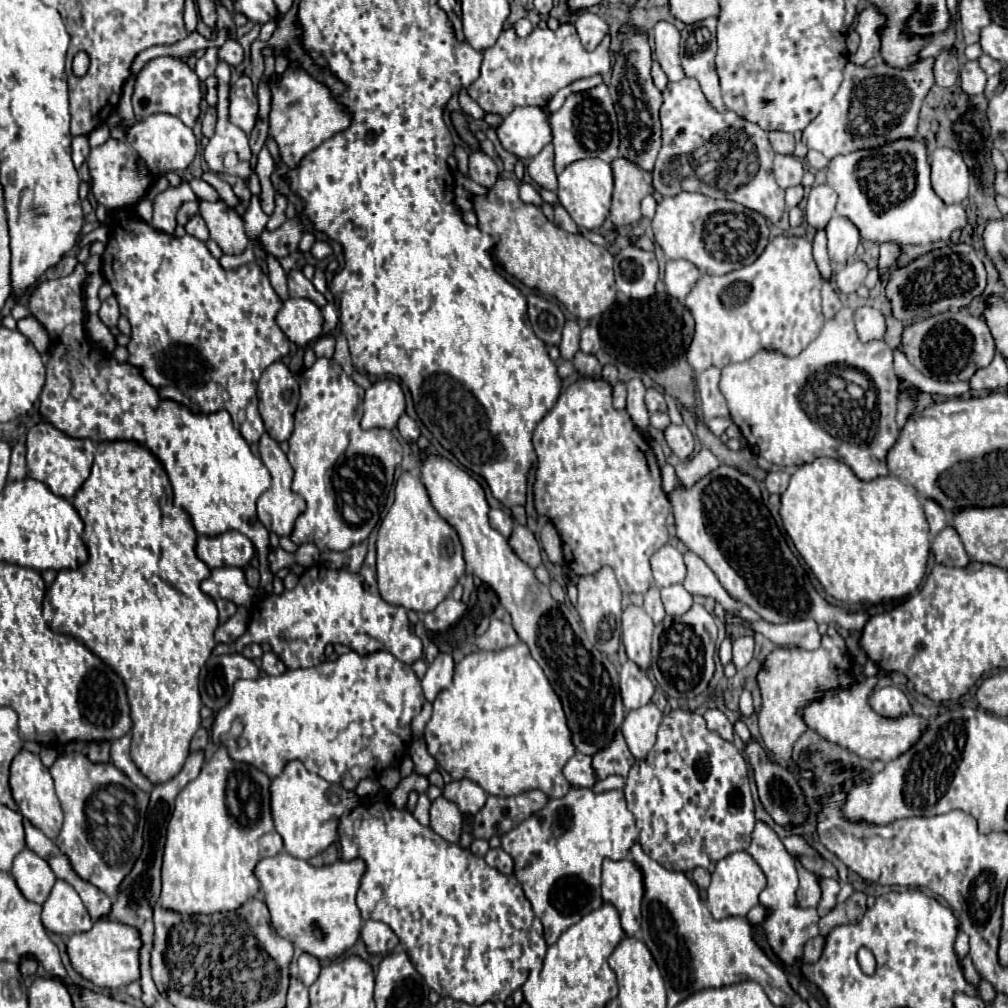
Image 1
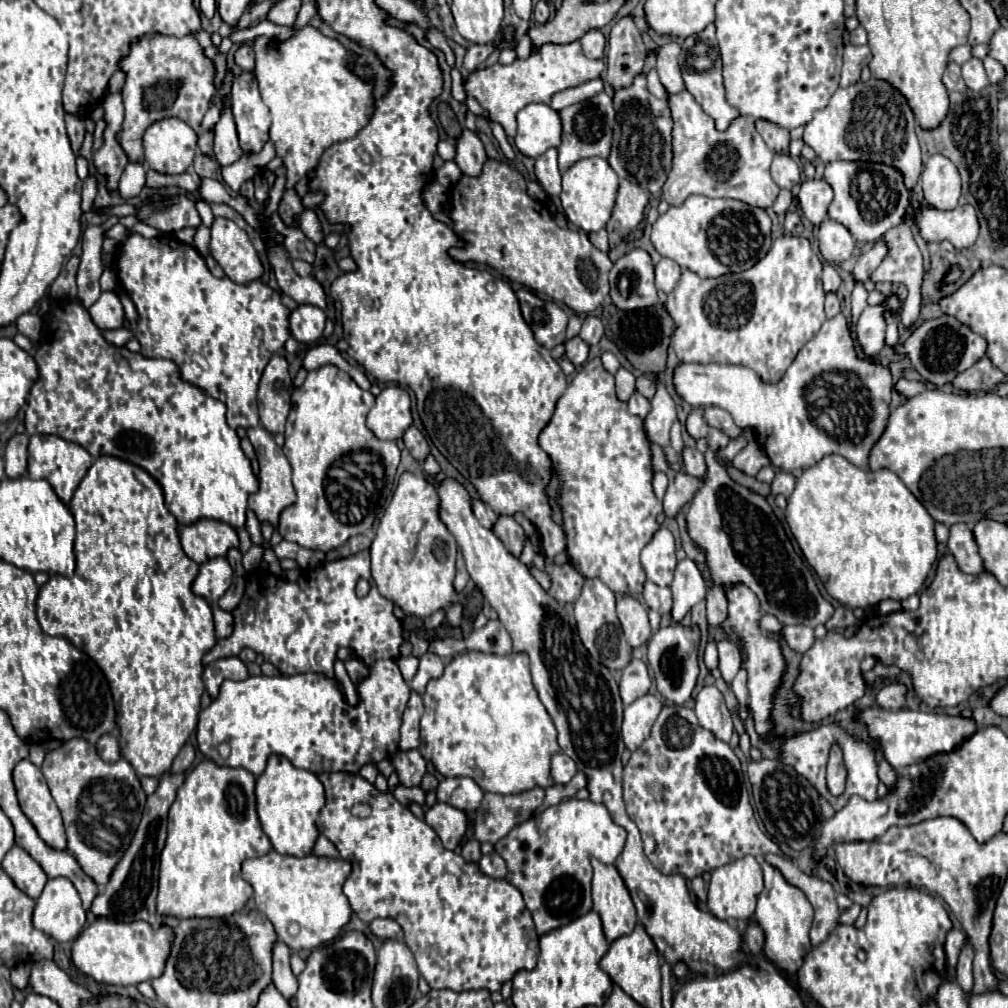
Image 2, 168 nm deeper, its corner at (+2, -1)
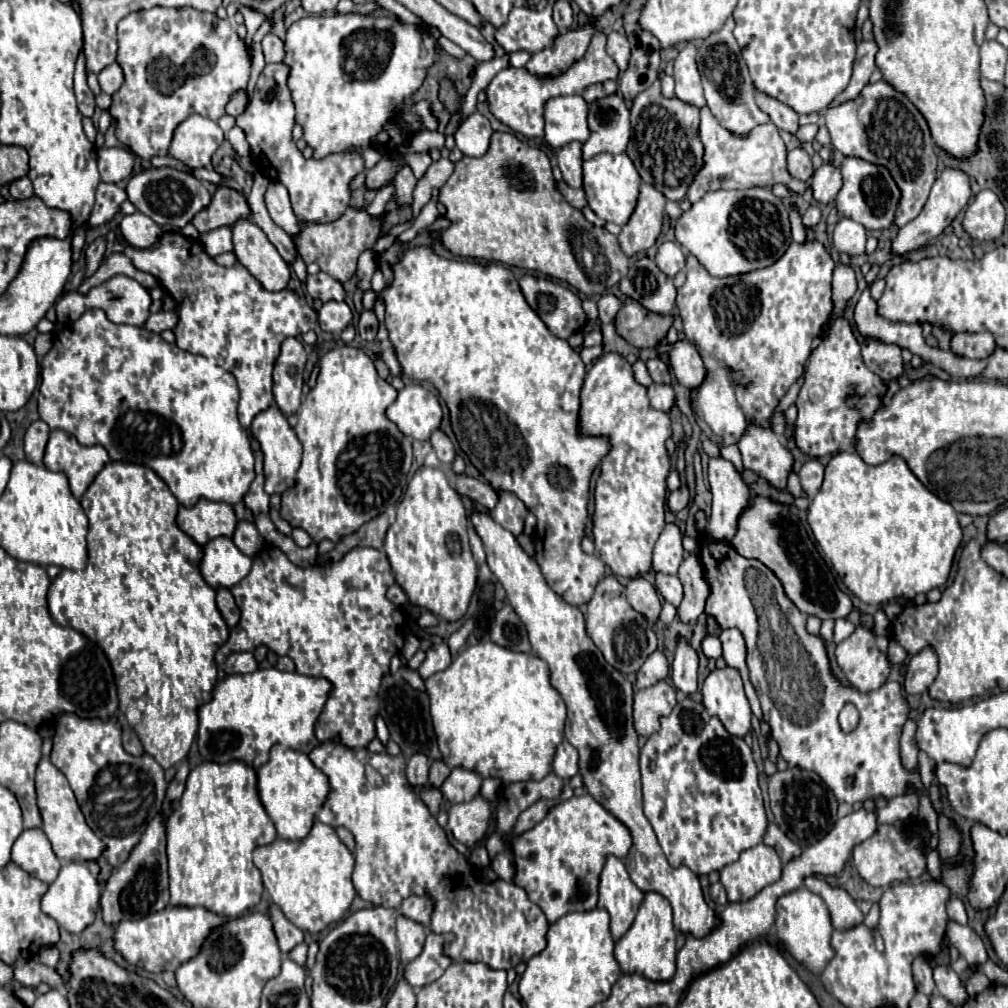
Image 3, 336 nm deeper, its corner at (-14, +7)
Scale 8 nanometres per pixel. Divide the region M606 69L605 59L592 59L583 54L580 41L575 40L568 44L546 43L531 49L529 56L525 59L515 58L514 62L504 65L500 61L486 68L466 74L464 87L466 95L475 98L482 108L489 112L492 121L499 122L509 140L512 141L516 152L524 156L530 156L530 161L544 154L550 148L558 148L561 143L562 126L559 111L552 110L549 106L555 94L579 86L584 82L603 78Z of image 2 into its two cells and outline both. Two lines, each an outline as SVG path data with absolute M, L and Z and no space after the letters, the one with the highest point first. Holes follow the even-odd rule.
M575 40L568 44L546 43L531 49L529 56L525 59L515 58L514 62L504 65L500 61L486 68L480 68L476 71L466 74L464 87L466 95L475 98L482 108L489 112L489 118L492 121L499 122L504 127L504 131L509 140L512 141L513 136L517 132L517 112L531 103L550 104L555 94L571 88L579 86L584 82L603 78L606 69L605 59L592 59L583 54L580 41Z
M531 103L517 112L517 132L512 144L516 152L530 156L530 161L561 143L559 111L548 104Z

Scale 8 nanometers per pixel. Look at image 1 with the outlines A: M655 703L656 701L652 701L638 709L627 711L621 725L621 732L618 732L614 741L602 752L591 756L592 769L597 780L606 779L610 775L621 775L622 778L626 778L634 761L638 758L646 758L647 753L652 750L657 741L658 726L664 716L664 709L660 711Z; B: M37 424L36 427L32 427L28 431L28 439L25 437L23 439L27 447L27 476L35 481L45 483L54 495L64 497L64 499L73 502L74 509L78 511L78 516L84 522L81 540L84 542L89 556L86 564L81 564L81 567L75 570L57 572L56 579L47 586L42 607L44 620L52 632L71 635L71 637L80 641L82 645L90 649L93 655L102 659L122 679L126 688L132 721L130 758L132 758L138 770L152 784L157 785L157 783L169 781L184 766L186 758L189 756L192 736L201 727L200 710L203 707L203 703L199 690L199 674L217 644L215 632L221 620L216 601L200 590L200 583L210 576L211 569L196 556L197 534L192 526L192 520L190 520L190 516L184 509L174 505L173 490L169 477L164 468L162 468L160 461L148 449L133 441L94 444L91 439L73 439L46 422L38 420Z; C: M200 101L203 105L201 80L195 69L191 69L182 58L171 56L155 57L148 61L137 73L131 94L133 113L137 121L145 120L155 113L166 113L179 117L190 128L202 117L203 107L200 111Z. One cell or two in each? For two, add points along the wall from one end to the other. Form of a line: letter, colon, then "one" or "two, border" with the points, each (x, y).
A: two, border (621, 732), (629, 752), (635, 759)
B: two, border (97, 444), (89, 474), (75, 492), (73, 501)
C: one

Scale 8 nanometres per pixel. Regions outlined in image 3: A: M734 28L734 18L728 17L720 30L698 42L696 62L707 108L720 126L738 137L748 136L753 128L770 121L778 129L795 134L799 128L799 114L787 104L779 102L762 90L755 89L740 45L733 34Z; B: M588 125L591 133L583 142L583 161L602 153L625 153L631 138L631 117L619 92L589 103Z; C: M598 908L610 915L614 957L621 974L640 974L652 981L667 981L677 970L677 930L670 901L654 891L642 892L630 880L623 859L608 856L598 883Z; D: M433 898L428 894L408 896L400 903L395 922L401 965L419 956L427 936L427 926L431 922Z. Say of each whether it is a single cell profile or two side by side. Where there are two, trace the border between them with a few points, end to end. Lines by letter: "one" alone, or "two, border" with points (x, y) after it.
A: two, border (755, 89), (755, 103), (770, 120)
B: one
C: two, border (645, 892), (637, 907), (633, 922), (615, 941)
D: two, border (399, 914), (410, 917), (426, 927)

